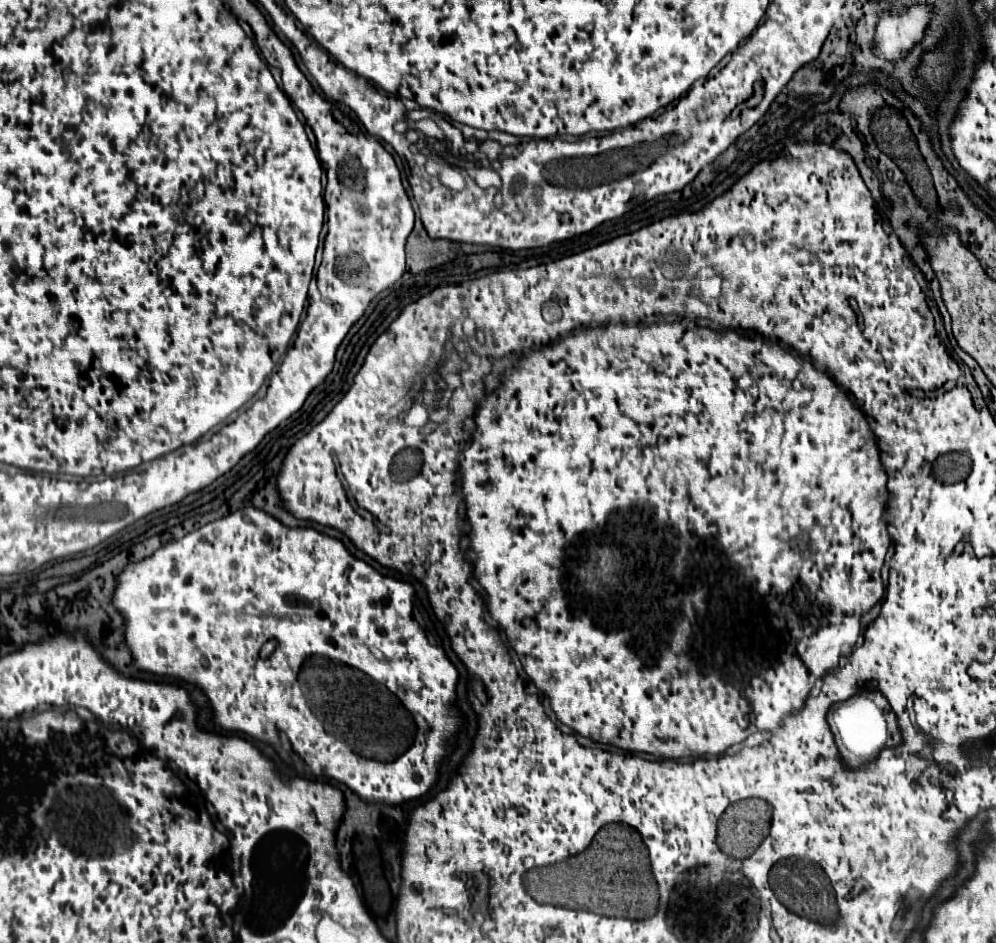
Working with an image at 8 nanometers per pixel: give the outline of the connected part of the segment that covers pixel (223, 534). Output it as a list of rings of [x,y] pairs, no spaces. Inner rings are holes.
[[[246,507],[242,511],[236,511],[224,519],[218,519],[214,523],[208,523],[188,533],[180,541],[158,549],[152,557],[146,557],[140,563],[128,565],[120,575],[112,603],[126,617],[126,643],[134,655],[138,669],[198,685],[212,703],[214,721],[226,731],[232,731],[232,733],[240,731],[256,739],[262,739],[274,747],[278,745],[278,733],[286,733],[294,751],[306,761],[310,775],[318,779],[346,783],[364,801],[400,805],[404,801],[412,801],[424,795],[436,783],[440,761],[448,757],[448,753],[452,751],[450,743],[456,741],[456,733],[462,729],[464,719],[454,707],[458,671],[448,661],[443,648],[440,645],[431,644],[425,630],[412,619],[414,587],[394,577],[380,575],[368,563],[352,557],[348,549],[342,545],[342,541],[332,539],[324,533],[318,533],[316,529],[310,529],[310,527],[288,529],[274,517],[266,515],[264,511]],[[266,641],[272,641],[276,647],[266,659],[260,659],[260,649]],[[308,657],[310,657],[310,693],[306,693],[304,687],[300,689],[300,683],[298,683],[298,671]],[[370,741],[376,741],[376,759],[370,757],[368,753]]]

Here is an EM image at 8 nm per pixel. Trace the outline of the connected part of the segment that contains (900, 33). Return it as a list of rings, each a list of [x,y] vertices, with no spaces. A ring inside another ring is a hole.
[[[926,5],[910,7],[906,13],[884,13],[876,25],[876,45],[886,59],[902,59],[908,49],[924,37],[930,21]]]

